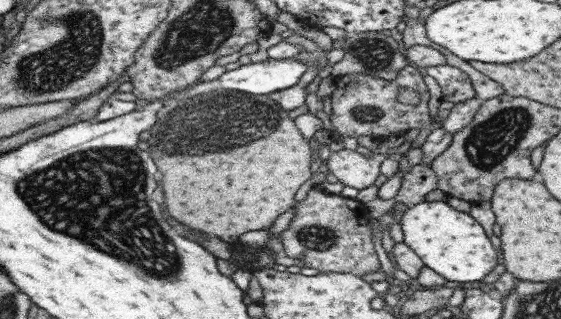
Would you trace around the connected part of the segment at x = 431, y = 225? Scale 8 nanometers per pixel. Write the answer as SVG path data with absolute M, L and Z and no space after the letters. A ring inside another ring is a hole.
M423 201L408 206L398 223L403 235L402 242L417 254L425 267L446 281L479 281L493 269L497 261L495 249L477 221L473 221L468 213L455 210L446 201Z

